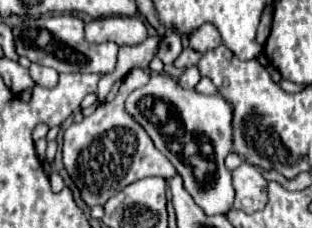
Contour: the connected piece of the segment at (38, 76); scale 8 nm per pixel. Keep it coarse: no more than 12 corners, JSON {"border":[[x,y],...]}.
{"border":[[39,63],[29,67],[33,81],[51,89],[57,85],[59,73]]}

